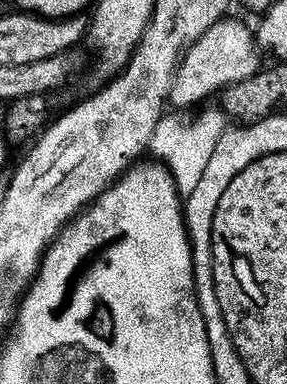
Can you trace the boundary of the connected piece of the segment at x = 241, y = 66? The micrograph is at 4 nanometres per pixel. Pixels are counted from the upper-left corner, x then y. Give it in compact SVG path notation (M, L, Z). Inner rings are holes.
M233 16L221 18L184 51L170 85L169 105L174 108L194 105L197 107L202 104L197 102L204 101L209 94L217 95L227 86L252 77L260 69L258 53L260 47L256 41L255 31L251 27L249 30Z

